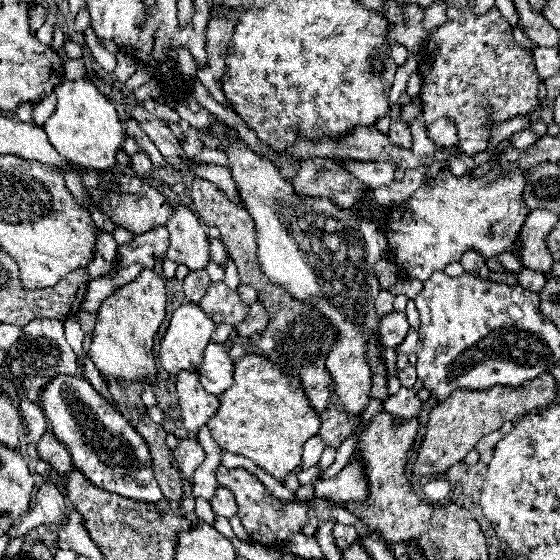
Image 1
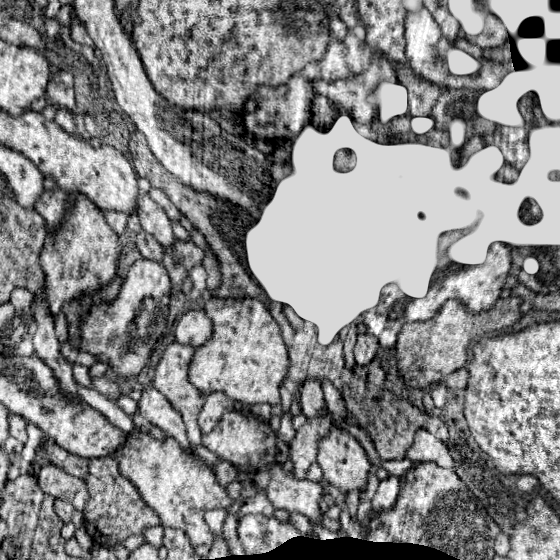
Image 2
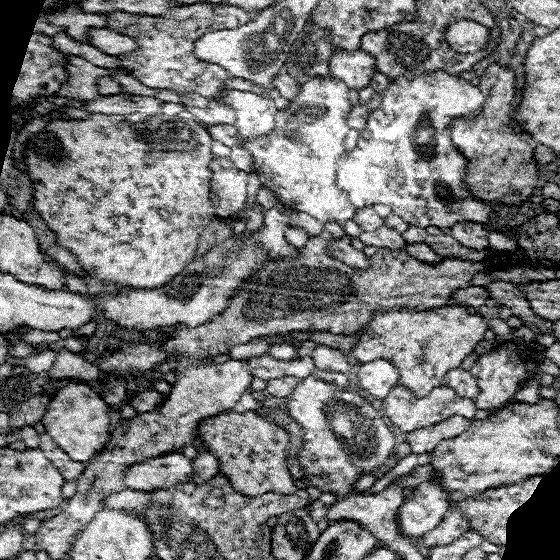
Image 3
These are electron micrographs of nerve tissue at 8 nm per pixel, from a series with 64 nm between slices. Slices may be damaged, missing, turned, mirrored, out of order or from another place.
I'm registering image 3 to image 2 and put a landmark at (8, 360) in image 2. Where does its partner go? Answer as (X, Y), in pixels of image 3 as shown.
(318, 549)

